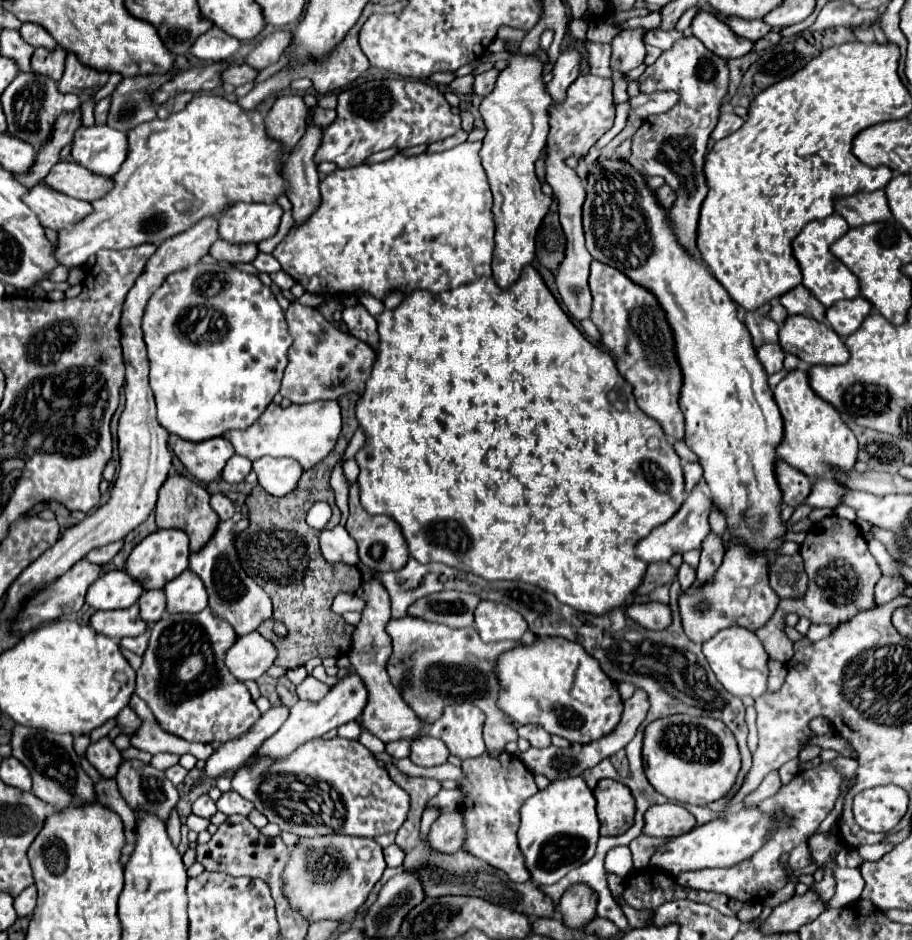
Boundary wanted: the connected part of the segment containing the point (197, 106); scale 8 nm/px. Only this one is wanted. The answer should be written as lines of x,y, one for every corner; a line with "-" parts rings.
214,94
194,96
182,112
170,114
164,120
154,118
150,122
138,124
126,136
128,136
128,156
126,156
124,164
120,166
120,172
116,172
116,176
112,176
114,178
114,188
104,198
94,200
92,202
92,208
94,208
92,214
88,214
80,222
72,224
72,230
58,230
58,240
56,240
56,246
54,246
54,258
60,266
66,266
66,268
82,266
90,256
94,256
102,248
124,250
124,248
132,248
132,246
138,246
138,244
144,244
144,242
152,242
152,244
160,246
164,240
188,230
188,226
192,226
192,222
198,222
198,218
204,218
208,214
216,214
232,202
274,202
280,194
286,192
286,182
280,176
282,166
276,166
276,142
268,142
268,134
264,134
264,116
258,110
242,110
234,100
228,100
224,96
214,96

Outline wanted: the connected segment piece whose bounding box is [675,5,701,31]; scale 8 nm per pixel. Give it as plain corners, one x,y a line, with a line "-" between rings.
697,5
686,10
686,12
684,12
680,19
678,20
675,26
675,30
686,31
686,29
688,29
691,26
691,22
694,16
699,12
700,9
701,7

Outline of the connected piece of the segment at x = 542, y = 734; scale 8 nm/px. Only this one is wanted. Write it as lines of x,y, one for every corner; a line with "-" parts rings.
538,724
518,726
518,736
526,738
534,748
546,748
546,746
550,746
550,734
542,726
538,726

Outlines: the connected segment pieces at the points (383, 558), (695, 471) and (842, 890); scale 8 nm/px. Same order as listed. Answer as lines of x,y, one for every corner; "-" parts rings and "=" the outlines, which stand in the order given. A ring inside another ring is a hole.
356,482
350,486
348,504
350,504
350,514
348,514
346,530
358,544
360,562
364,566
368,566
370,570
376,570
376,572
400,570
408,562
408,558
410,558
408,544
404,542
404,536
400,534
400,526
396,526
396,522
392,522
392,518
388,518
388,516
368,516
366,510
360,506
358,484
=
698,460
684,464
684,492
686,494
690,494
692,488
702,480
702,472
704,470
702,470
702,466
700,466
=
834,862
829,863
828,867
832,868
834,880
836,880
836,894
832,896
832,900
828,900
826,908
842,908
842,906
848,906
850,902
856,902
864,888
860,869
840,868

